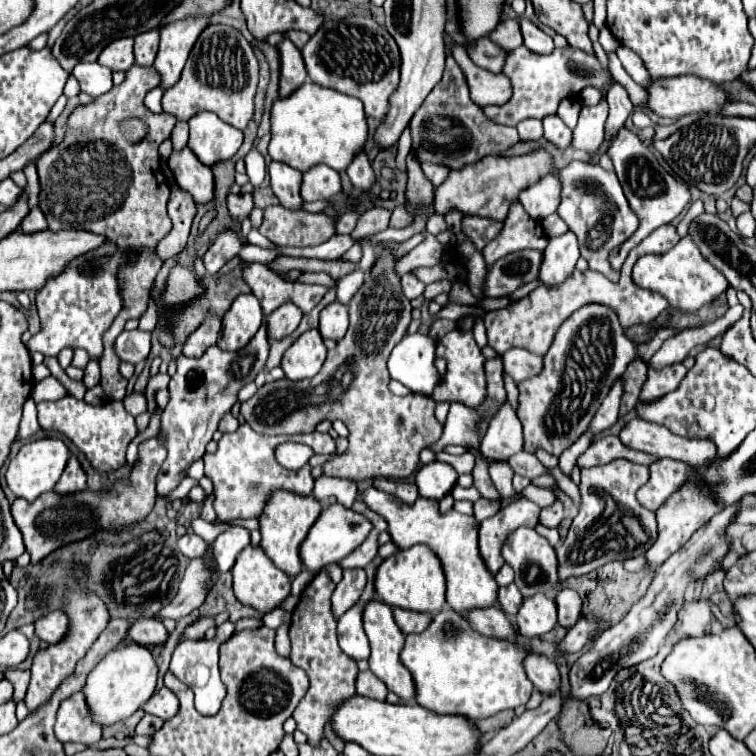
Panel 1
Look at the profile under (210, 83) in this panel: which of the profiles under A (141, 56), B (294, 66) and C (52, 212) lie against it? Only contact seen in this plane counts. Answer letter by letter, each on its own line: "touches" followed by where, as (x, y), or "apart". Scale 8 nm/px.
A: apart
B: apart
C: touches (170, 114)

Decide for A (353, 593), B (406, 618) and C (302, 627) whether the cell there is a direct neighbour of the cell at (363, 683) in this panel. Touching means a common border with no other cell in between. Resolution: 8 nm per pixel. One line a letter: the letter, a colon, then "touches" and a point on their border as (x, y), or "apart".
A: apart
B: apart
C: touches (355, 683)

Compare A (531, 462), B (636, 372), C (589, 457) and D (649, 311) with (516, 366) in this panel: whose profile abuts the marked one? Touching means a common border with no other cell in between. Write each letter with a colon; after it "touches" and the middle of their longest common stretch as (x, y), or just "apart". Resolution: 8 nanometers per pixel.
A: apart
B: apart
C: apart
D: touches (522, 348)

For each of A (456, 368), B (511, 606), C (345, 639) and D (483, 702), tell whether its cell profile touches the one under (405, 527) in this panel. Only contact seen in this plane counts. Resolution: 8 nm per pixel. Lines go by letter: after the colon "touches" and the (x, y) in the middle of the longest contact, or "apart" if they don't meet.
A: apart
B: touches (497, 595)
C: apart
D: touches (453, 609)

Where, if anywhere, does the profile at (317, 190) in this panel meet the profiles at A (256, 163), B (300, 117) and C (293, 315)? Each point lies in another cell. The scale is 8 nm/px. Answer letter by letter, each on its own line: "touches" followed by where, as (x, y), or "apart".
A: apart
B: touches (322, 165)
C: apart

